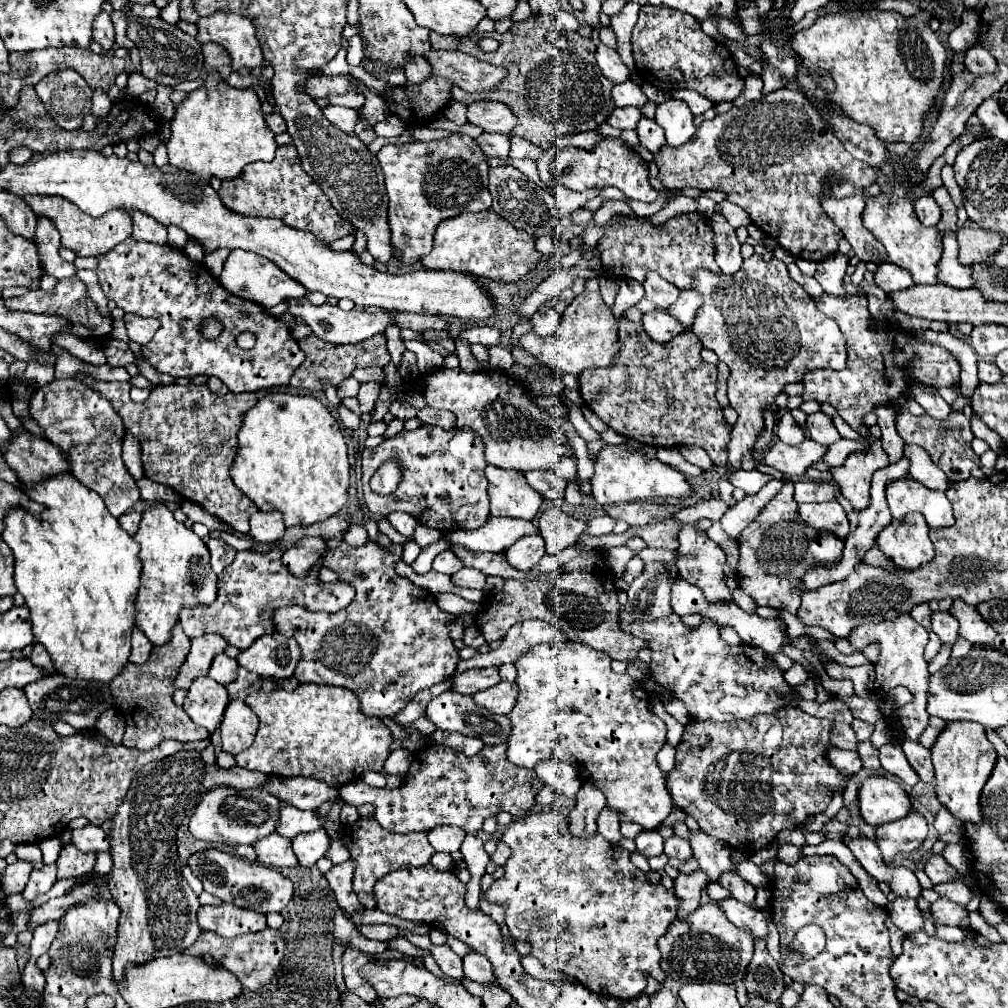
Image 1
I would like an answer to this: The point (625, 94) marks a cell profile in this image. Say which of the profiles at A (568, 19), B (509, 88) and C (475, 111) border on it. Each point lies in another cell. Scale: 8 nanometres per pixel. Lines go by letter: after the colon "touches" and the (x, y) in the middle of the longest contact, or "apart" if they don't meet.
A: apart
B: touches (611, 96)
C: apart

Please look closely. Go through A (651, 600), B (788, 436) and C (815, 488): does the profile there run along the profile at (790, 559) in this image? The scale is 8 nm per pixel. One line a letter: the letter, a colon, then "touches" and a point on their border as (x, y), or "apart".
A: apart
B: apart
C: touches (792, 493)

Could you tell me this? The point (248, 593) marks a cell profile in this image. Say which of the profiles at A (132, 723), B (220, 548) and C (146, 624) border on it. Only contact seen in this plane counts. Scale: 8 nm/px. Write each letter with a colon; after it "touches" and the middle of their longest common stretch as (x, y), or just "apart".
A: touches (183, 631)
B: touches (228, 564)
C: touches (201, 603)

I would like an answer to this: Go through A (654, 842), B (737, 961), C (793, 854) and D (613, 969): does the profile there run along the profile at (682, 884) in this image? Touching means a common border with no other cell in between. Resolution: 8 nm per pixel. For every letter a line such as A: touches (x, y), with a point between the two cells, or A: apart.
A: apart
B: touches (689, 913)
C: apart
D: touches (676, 901)

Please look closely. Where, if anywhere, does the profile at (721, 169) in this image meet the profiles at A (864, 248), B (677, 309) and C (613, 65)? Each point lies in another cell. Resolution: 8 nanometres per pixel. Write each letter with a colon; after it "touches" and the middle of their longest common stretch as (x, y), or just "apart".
A: touches (830, 218)
B: apart
C: apart

